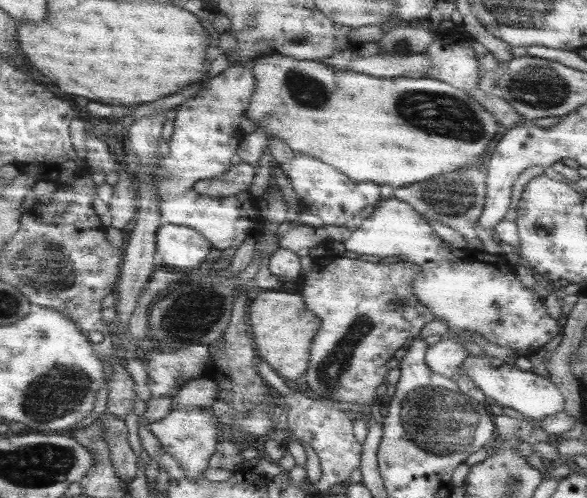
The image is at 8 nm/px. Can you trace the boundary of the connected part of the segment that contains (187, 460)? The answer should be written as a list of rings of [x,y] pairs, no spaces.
[[[178,404],[174,406],[168,418],[156,424],[148,424],[148,430],[158,438],[158,442],[162,444],[162,450],[172,454],[180,462],[180,466],[184,466],[184,470],[188,472],[186,478],[190,480],[202,480],[204,470],[212,466],[212,456],[220,446],[218,438],[222,432],[218,422],[214,420],[212,410],[182,410],[178,408]]]

